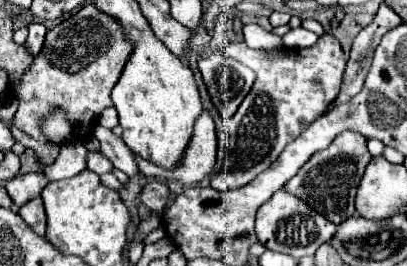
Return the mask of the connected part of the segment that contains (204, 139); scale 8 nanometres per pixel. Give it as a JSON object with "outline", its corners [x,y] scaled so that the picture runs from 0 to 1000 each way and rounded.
{"outline":[[[496,417],[496,432],[477,462],[477,508],[457,553],[457,583],[447,590],[447,613],[432,635],[388,628],[383,613],[349,598],[344,583],[329,583],[329,598],[339,613],[344,650],[359,665],[437,680],[452,703],[477,703],[521,650],[531,620],[531,568],[536,568],[531,462],[511,417]]]}

